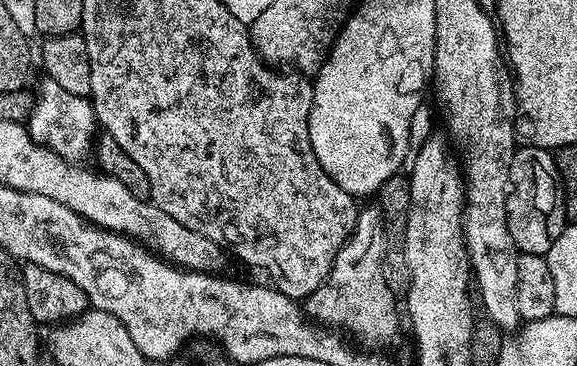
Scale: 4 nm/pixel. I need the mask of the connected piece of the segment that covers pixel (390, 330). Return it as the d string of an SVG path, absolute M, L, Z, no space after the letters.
M363 206L358 212L354 232L334 258L325 283L321 283L304 300L304 310L313 322L323 327L341 329L355 340L363 339L358 340L363 344L370 343L366 345L374 349L386 349L397 337L398 315L400 319L399 300L392 289L388 289L382 272L382 259L388 250L386 238L388 232L377 206Z

